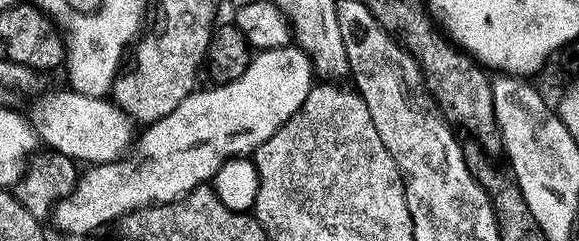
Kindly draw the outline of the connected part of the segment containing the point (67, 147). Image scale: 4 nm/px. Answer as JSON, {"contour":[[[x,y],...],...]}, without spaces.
{"contour":[[[68,87],[62,89],[59,93],[47,94],[27,113],[40,142],[49,145],[47,147],[54,153],[62,153],[73,161],[89,165],[102,165],[126,156],[135,141],[135,123],[131,118],[112,100],[79,95]]]}

